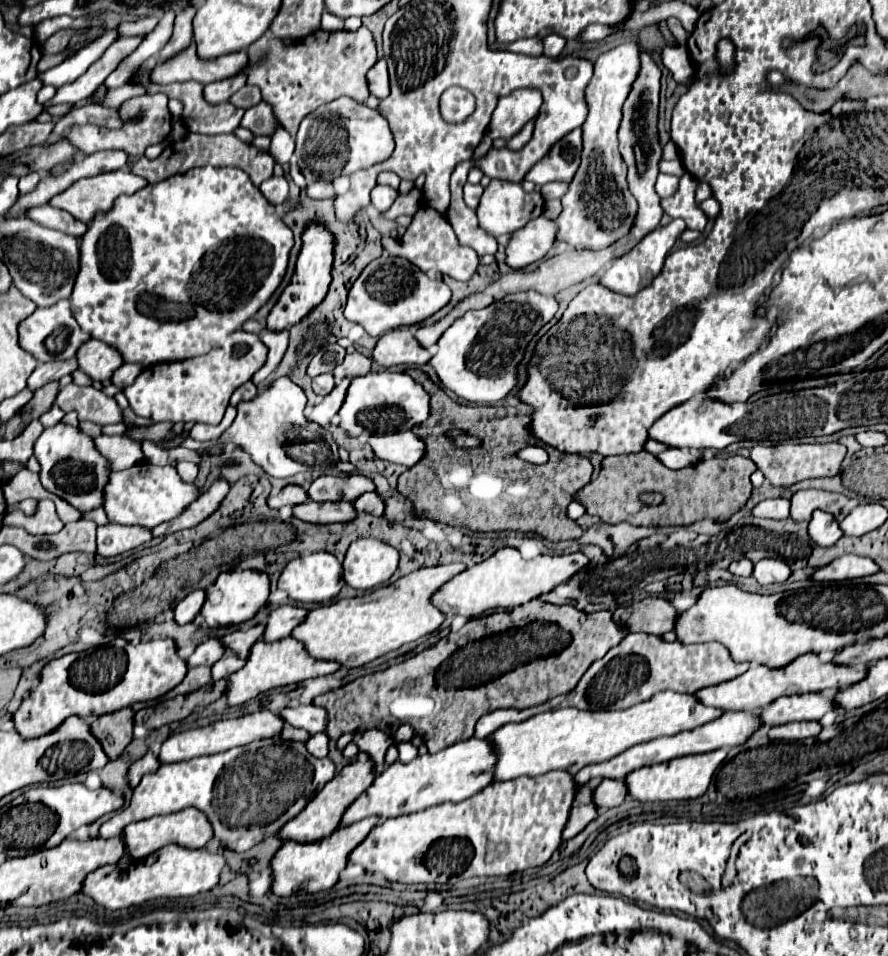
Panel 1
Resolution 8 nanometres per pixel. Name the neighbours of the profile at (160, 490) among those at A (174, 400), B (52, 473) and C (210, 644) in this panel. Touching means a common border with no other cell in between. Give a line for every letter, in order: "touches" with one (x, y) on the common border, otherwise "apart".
A: apart
B: touches (105, 491)
C: apart

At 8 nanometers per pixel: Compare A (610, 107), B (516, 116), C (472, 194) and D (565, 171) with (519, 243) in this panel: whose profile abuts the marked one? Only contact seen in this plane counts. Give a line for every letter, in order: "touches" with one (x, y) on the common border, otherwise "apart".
A: touches (556, 232)
B: apart
C: apart
D: apart

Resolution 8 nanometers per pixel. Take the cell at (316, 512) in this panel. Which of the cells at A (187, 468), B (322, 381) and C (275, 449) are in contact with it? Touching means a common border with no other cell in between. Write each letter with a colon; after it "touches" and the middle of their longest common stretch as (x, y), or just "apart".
A: apart
B: apart
C: apart

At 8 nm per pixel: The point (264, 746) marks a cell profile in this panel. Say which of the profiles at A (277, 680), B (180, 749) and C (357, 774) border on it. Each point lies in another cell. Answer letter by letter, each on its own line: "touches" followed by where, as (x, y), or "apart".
A: apart
B: touches (221, 751)
C: touches (307, 803)

